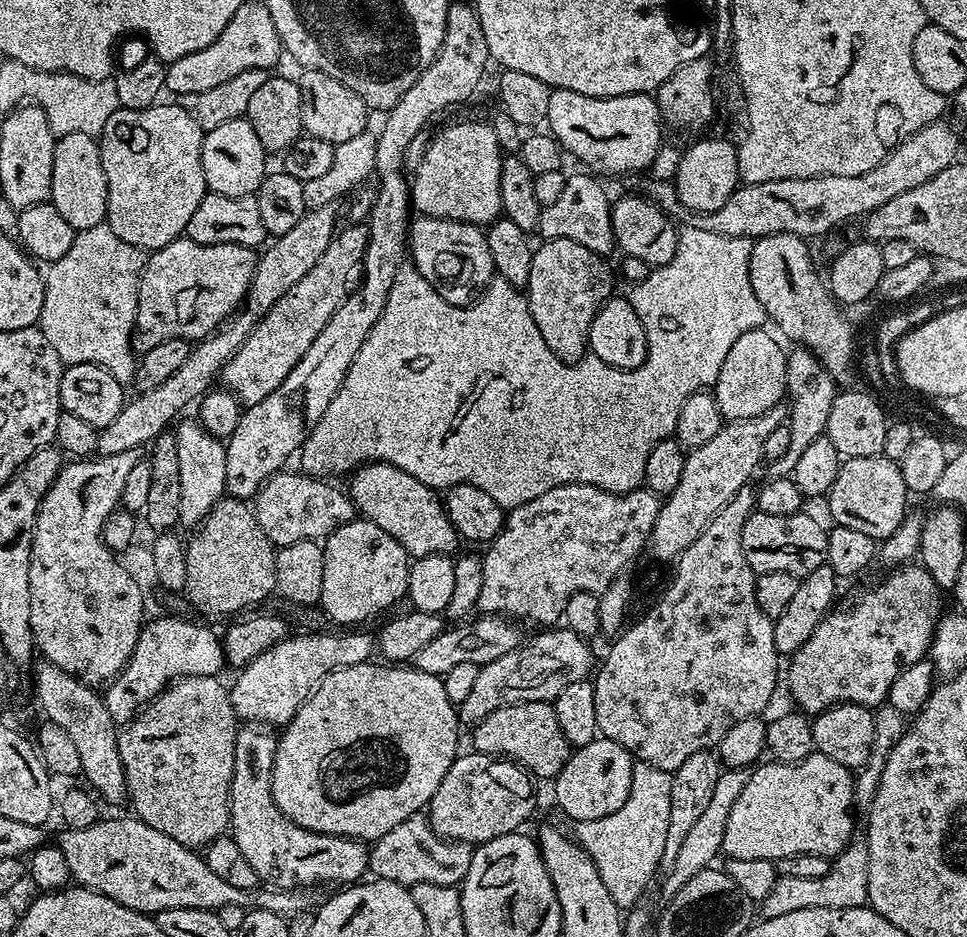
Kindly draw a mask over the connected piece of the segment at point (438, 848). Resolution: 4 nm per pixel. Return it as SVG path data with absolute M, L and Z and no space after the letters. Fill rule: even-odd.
M417 814L406 818L406 822L398 822L398 826L382 834L382 838L371 841L368 850L368 872L377 880L389 880L405 886L418 882L434 882L434 886L459 886L466 878L466 870L470 870L470 858L473 851L473 845L463 844L461 840L443 840L428 825L427 815Z

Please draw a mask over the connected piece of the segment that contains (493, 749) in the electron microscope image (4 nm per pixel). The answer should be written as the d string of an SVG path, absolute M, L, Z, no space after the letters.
M523 700L521 704L505 703L475 725L471 732L471 747L475 751L514 760L536 778L555 778L562 766L566 766L570 755L566 734L562 734L562 726L558 726L556 709L546 700Z

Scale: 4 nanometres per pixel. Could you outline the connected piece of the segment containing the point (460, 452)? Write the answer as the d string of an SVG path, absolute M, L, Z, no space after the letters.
M681 227L674 258L670 258L670 262L663 266L653 267L630 293L632 305L638 318L642 318L648 339L647 358L642 366L630 369L615 368L591 354L584 355L573 365L559 360L554 350L546 346L546 338L542 338L538 331L527 295L510 282L493 279L479 299L467 306L447 304L434 290L434 286L430 286L430 282L426 282L426 278L422 278L422 274L418 274L411 263L405 262L400 265L398 274L394 274L394 286L390 286L390 298L386 298L382 318L374 322L374 330L370 330L366 342L362 342L362 350L358 350L338 394L334 394L330 406L326 406L326 414L322 414L318 426L314 426L314 430L304 440L298 453L301 464L299 467L310 476L332 478L335 472L348 474L363 465L383 462L398 466L398 470L406 470L410 478L418 478L418 482L437 490L447 490L459 484L478 486L478 490L486 490L486 494L490 494L490 498L494 498L494 502L498 502L498 506L505 510L522 506L538 498L538 494L546 494L546 490L554 490L563 484L589 484L607 492L635 492L644 483L646 458L650 458L650 450L654 450L658 442L669 439L675 433L683 403L695 392L711 389L715 385L726 354L742 334L765 327L764 307L754 294L754 286L750 286L751 249L752 240L747 236L727 236Z

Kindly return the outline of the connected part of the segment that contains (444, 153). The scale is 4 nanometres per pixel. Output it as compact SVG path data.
M464 120L461 124L448 124L431 137L426 156L410 180L410 204L417 213L437 216L443 220L461 220L467 224L487 226L501 215L500 162L502 151L491 123Z

